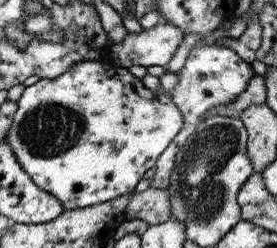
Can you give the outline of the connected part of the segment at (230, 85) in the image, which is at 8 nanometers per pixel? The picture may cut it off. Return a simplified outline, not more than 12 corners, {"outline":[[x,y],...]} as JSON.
{"outline":[[194,46],[168,94],[183,127],[155,164],[168,188],[175,156],[215,106],[255,76],[232,48]]}

